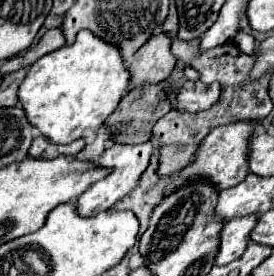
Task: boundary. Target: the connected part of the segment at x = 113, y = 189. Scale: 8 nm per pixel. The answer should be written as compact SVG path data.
M142 142L142 144L112 144L110 148L106 148L106 152L102 154L100 162L96 162L98 166L106 166L106 168L114 168L110 176L106 176L104 180L98 180L96 184L92 184L78 200L76 200L76 208L78 214L82 216L94 216L102 210L112 208L118 200L122 200L126 194L130 194L136 186L140 176L144 174L144 170L150 164L150 156L152 156L152 142Z

